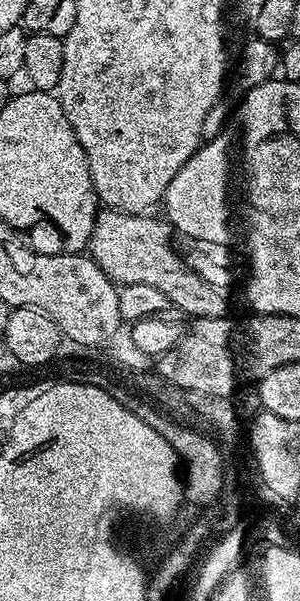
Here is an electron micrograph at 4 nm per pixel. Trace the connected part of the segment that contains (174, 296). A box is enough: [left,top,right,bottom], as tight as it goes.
[87,209,227,318]

